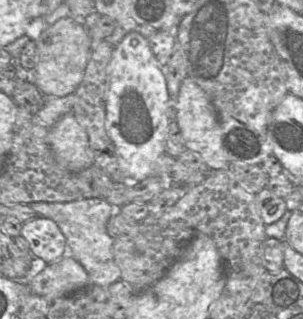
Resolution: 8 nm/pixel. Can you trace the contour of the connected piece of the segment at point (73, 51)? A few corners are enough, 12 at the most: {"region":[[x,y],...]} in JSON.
{"region":[[71,16],[48,24],[33,83],[63,97],[81,83],[91,37]]}

